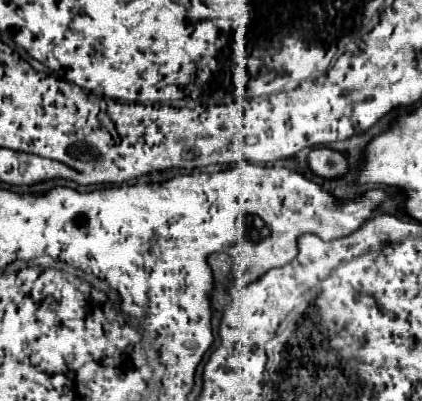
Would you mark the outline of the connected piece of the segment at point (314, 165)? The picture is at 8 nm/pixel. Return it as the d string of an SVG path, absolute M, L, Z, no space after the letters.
M315 147L309 153L307 163L313 173L327 177L327 179L337 179L337 177L343 177L349 173L347 157L341 151L335 151L329 147Z

